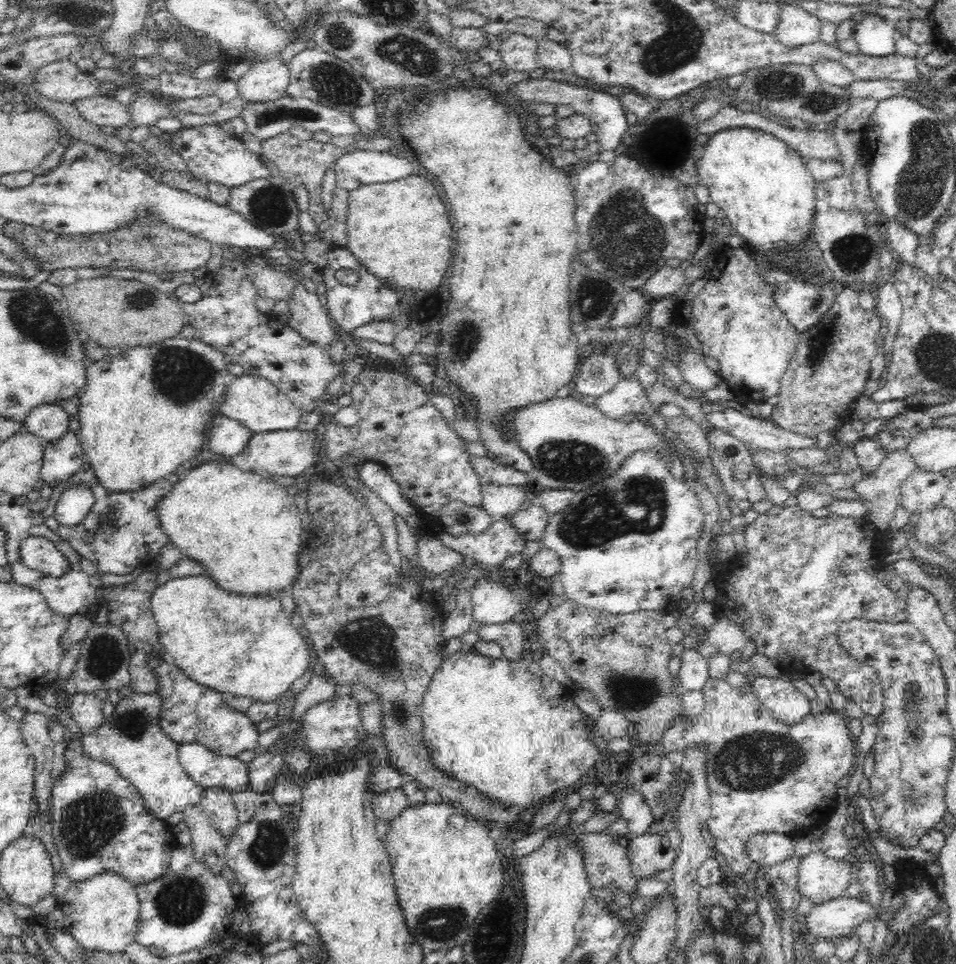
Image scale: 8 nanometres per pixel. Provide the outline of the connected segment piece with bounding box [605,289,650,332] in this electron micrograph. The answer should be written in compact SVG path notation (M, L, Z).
M637 289L628 290L616 306L616 311L614 311L614 316L612 316L609 325L605 327L612 327L623 332L628 327L638 324L646 314L649 301L650 299L644 292L640 293Z

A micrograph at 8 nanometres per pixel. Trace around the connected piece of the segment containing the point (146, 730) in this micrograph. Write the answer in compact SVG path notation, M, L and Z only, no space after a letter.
M157 691L150 694L132 692L130 695L120 698L110 718L106 719L106 725L98 727L95 731L80 738L83 754L98 762L105 762L118 770L122 778L134 786L134 789L144 799L144 807L154 817L162 820L168 819L174 812L184 813L186 808L199 803L204 788L194 783L190 776L182 769L179 761L179 743L174 742L167 734L162 732L158 719L161 713L161 698Z

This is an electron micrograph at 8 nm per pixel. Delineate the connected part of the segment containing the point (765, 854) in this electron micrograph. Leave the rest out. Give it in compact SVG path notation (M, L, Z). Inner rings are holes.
M775 833L754 834L748 840L746 855L756 865L769 868L794 855L796 837Z

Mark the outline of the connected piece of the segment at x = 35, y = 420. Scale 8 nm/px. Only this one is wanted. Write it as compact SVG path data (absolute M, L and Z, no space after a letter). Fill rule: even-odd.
M60 403L43 404L31 410L23 420L25 431L51 443L68 432L71 416Z

